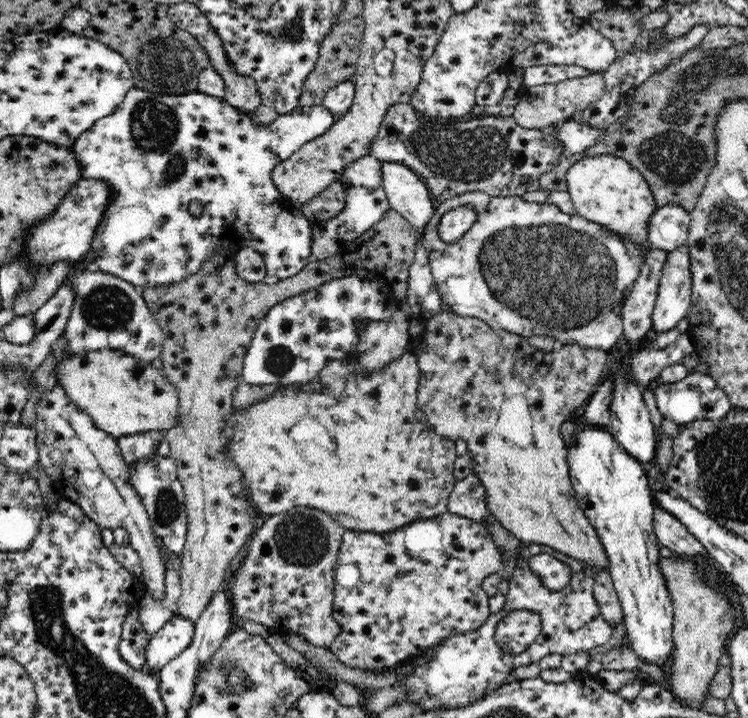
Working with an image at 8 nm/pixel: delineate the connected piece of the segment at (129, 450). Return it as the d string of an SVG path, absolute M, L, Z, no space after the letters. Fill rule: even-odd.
M158 431L142 432L131 436L121 437L117 440L120 454L125 463L130 466L140 458L152 458L156 454L162 437Z

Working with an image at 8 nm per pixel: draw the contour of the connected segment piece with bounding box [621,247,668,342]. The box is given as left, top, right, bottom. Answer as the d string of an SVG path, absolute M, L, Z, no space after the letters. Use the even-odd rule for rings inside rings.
M652 248L651 253L645 255L641 273L635 282L630 296L622 306L623 337L626 342L636 342L644 336L650 336L652 331L652 316L658 290L658 281L664 268L668 252L662 249Z

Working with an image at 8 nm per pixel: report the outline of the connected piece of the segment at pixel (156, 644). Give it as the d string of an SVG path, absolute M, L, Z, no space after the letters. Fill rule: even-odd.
M174 615L158 632L151 635L145 671L152 674L159 672L165 664L191 646L194 632L195 622L192 619Z

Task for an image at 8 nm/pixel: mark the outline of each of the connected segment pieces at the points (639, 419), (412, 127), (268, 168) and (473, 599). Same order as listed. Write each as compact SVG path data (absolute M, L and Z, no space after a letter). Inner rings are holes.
M620 370L616 373L619 378L615 382L615 394L610 404L610 419L608 431L611 432L613 438L620 443L621 448L625 450L636 461L642 464L648 464L654 460L656 449L658 447L658 431L653 424L651 414L646 407L645 396L648 391L634 385L632 381L626 381L624 377L620 377Z
M392 103L388 106L387 113L384 114L381 125L367 149L369 155L380 162L396 161L408 165L425 182L436 203L474 192L508 197L522 196L532 190L542 190L540 176L548 173L564 158L562 141L556 139L551 130L526 129L514 120L513 115L501 116L496 111L487 112L479 119L462 122L436 117L434 132L430 132L430 128L432 128L432 124L424 122L422 116L410 103Z
M131 88L110 116L96 121L92 128L85 130L74 142L72 149L80 167L82 167L84 178L95 178L110 183L112 186L112 201L100 222L99 229L96 230L95 238L92 240L90 250L85 254L86 259L90 259L98 270L120 277L126 282L132 283L136 287L144 288L144 282L168 282L168 278L184 278L188 274L194 274L200 269L201 264L207 261L215 253L216 249L240 249L248 247L261 254L268 270L268 277L272 280L286 279L298 274L307 264L311 253L311 228L313 224L304 217L300 207L294 206L294 202L277 192L271 179L274 167L282 161L291 158L297 150L300 150L306 142L322 136L334 124L334 114L328 112L323 105L303 107L292 110L290 114L280 114L271 124L254 124L250 113L243 112L239 107L228 104L224 98L208 96L197 90L193 93L180 96L168 96L166 94L150 94L146 90ZM190 202L200 202L203 208L202 214L196 218L189 211ZM220 240L228 241L227 245L220 245Z
M448 511L443 515L430 519L420 519L416 521L415 525L404 525L398 530L387 533L346 530L341 538L340 552L337 554L336 587L333 600L333 617L340 625L341 631L329 649L342 664L350 666L350 668L360 668L360 670L371 670L378 673L406 663L412 655L416 655L428 647L438 646L438 643L444 642L444 639L450 638L454 634L466 634L468 631L475 631L491 615L489 596L482 586L483 580L488 575L500 570L500 567L503 567L503 556L501 556L501 552L492 537L489 536L487 527L475 524L467 518Z

